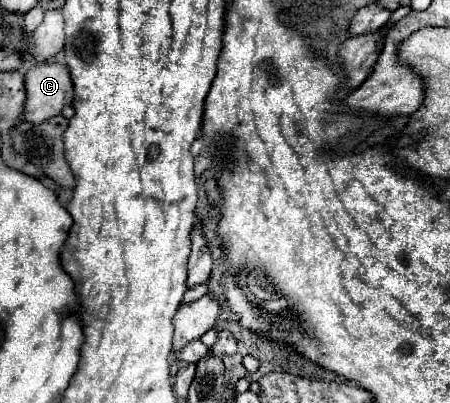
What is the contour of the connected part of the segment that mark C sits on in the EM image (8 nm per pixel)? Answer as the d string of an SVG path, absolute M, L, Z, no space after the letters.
M35 64L25 72L25 114L21 120L41 124L73 102L73 82L61 64Z

